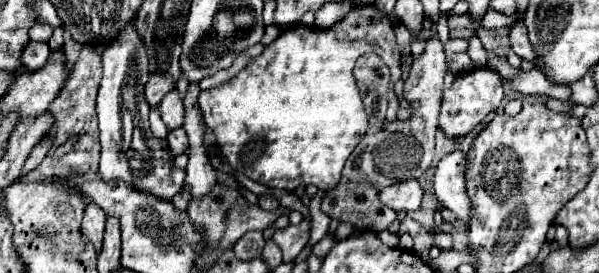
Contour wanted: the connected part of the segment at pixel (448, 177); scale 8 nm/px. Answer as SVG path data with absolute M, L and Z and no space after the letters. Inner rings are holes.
M464 152L446 154L436 166L434 192L438 196L438 202L444 208L452 210L458 222L468 226L474 208L470 206L470 198L466 194L464 172L466 172L466 154Z

